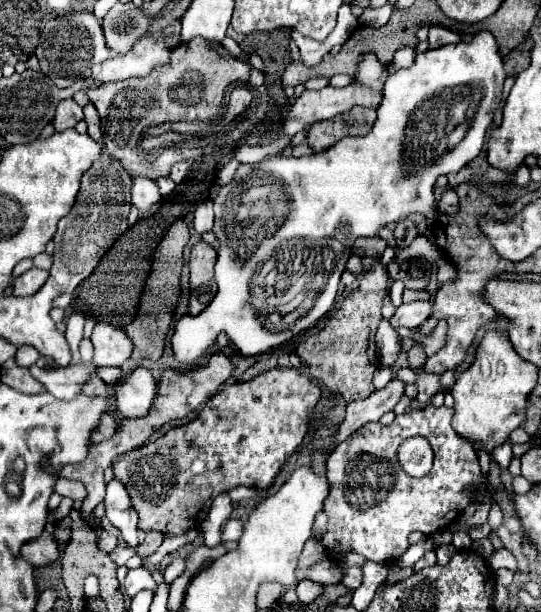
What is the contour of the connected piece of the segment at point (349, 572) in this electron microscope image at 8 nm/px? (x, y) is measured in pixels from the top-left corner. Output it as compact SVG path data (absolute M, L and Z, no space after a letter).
M351 567L347 569L342 577L342 583L351 589L352 591L355 591L362 582L362 570L359 567Z

